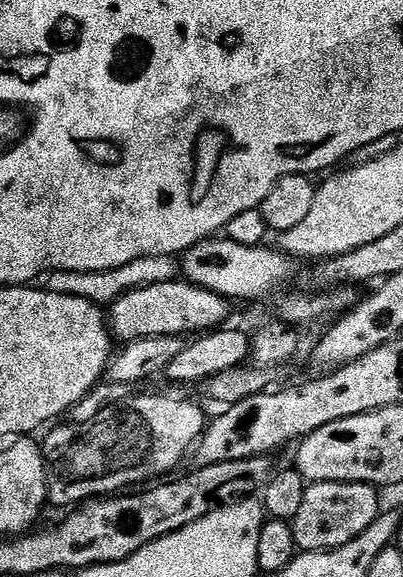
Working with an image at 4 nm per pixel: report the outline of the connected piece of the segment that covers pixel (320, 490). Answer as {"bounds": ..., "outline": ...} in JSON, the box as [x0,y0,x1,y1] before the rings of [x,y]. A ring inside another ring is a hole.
{"bounds":[290,483,381,552],"outline":[[[309,483],[302,506],[290,522],[297,549],[300,552],[329,552],[338,546],[346,546],[346,542],[354,542],[354,538],[358,538],[358,534],[380,515],[380,496],[381,493],[370,484]]]}

